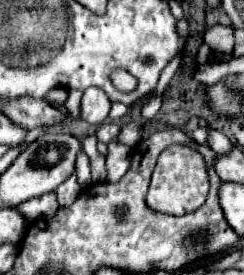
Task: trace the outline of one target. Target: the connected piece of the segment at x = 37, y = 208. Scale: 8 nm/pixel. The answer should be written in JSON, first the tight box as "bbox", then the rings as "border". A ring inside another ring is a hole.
{"bbox":[17,193,59,221],"border":[[[45,193],[41,197],[33,197],[29,201],[23,201],[17,209],[31,221],[33,219],[49,219],[57,213],[59,203],[57,203],[55,193]]]}

